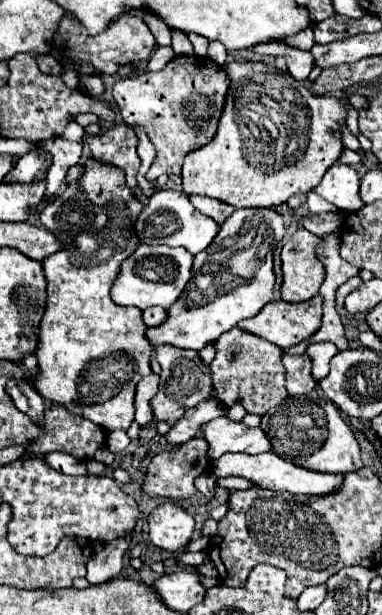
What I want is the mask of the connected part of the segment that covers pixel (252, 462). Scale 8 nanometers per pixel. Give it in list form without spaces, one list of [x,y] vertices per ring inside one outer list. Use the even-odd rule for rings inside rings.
[[[227,452],[221,458],[213,462],[213,472],[217,478],[225,476],[241,476],[251,480],[255,486],[269,488],[269,490],[281,490],[281,492],[291,492],[291,494],[329,494],[337,490],[341,484],[343,476],[333,476],[333,474],[321,474],[321,472],[311,472],[301,466],[295,466],[283,458],[279,458],[273,452],[263,452],[263,454],[233,454]]]

